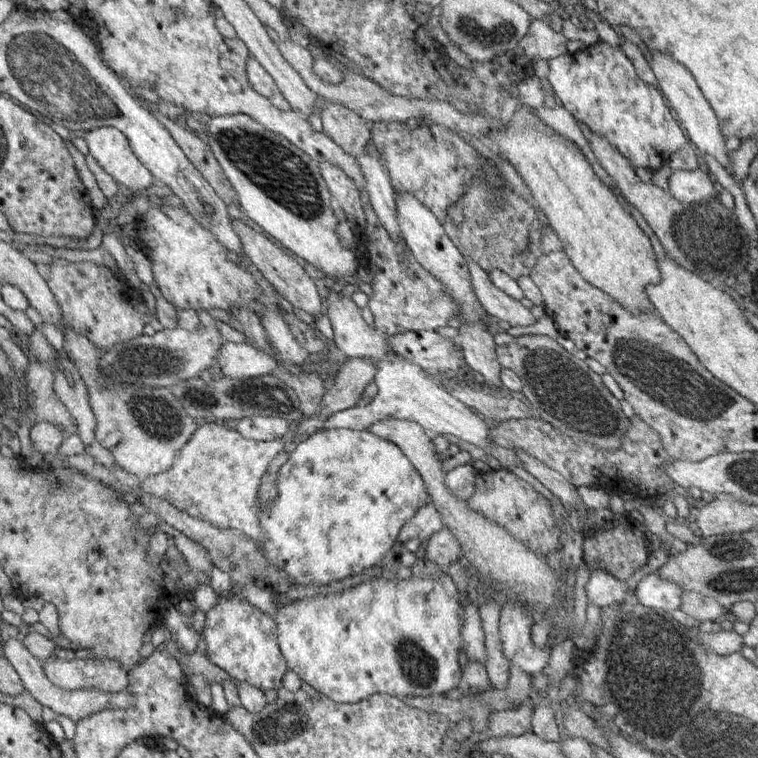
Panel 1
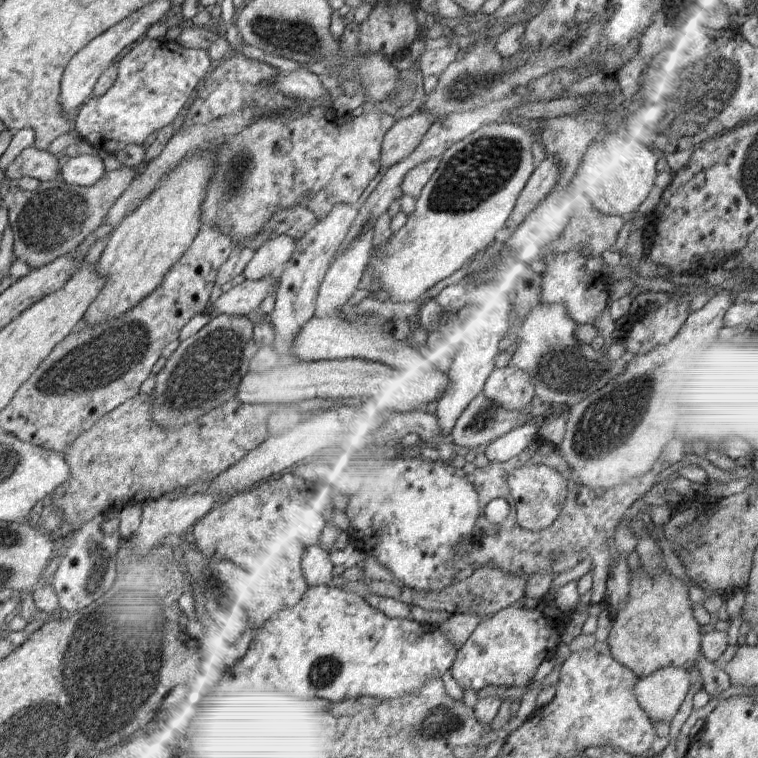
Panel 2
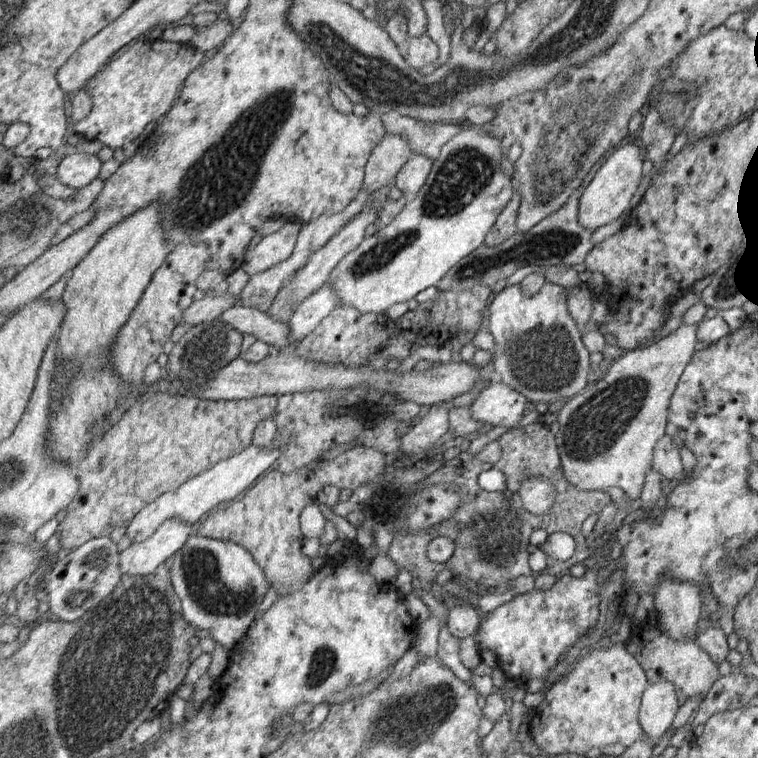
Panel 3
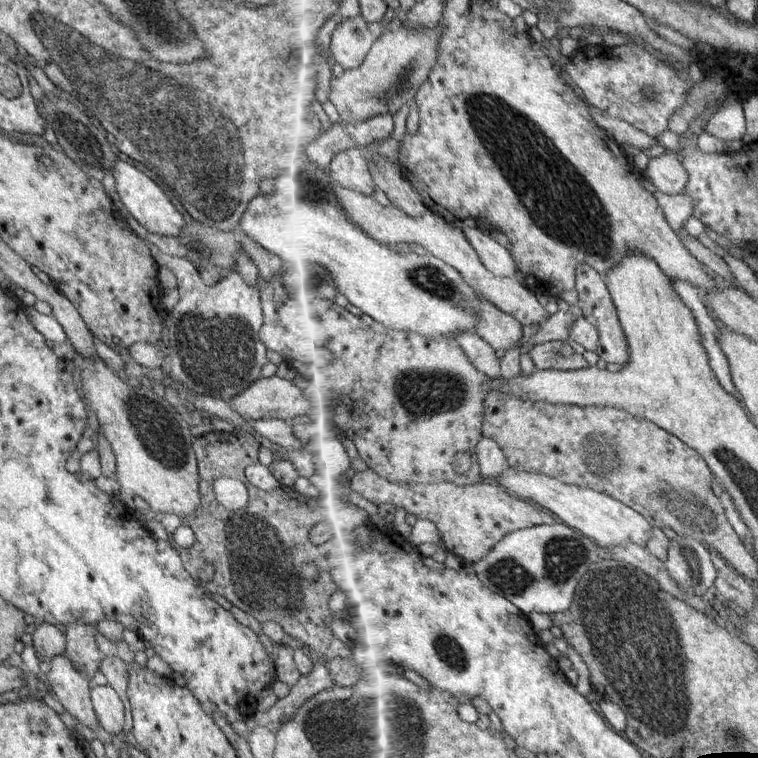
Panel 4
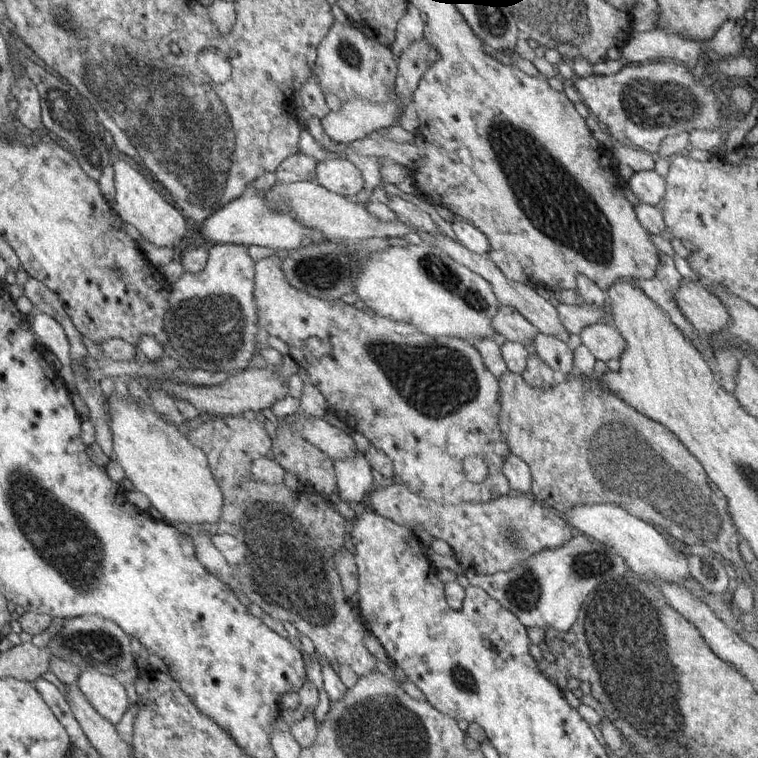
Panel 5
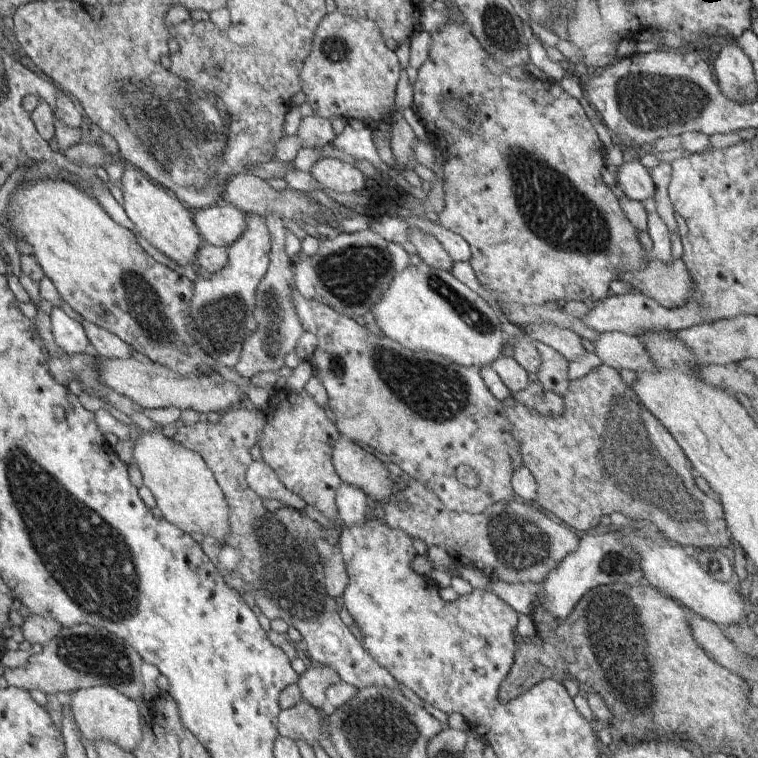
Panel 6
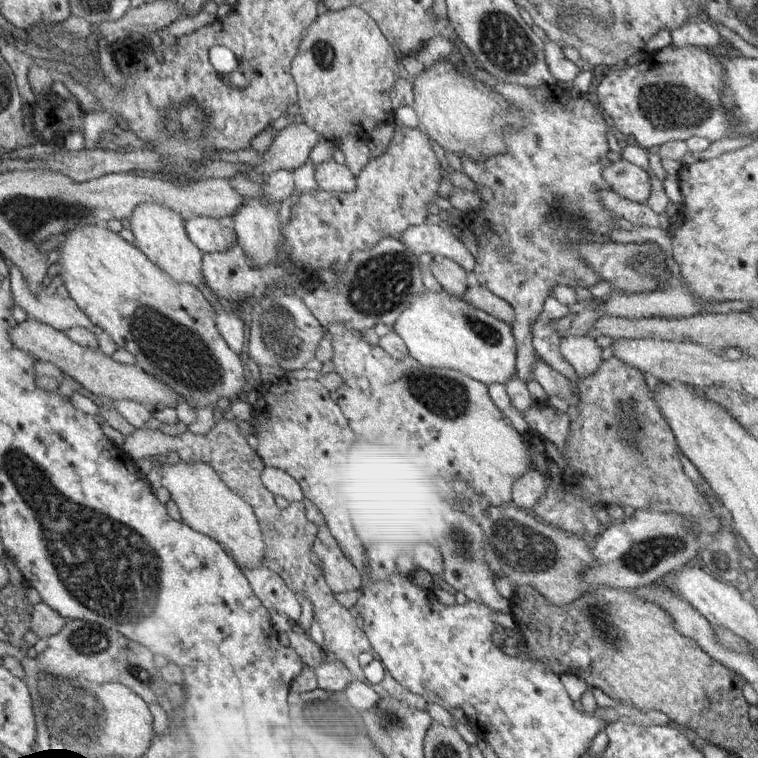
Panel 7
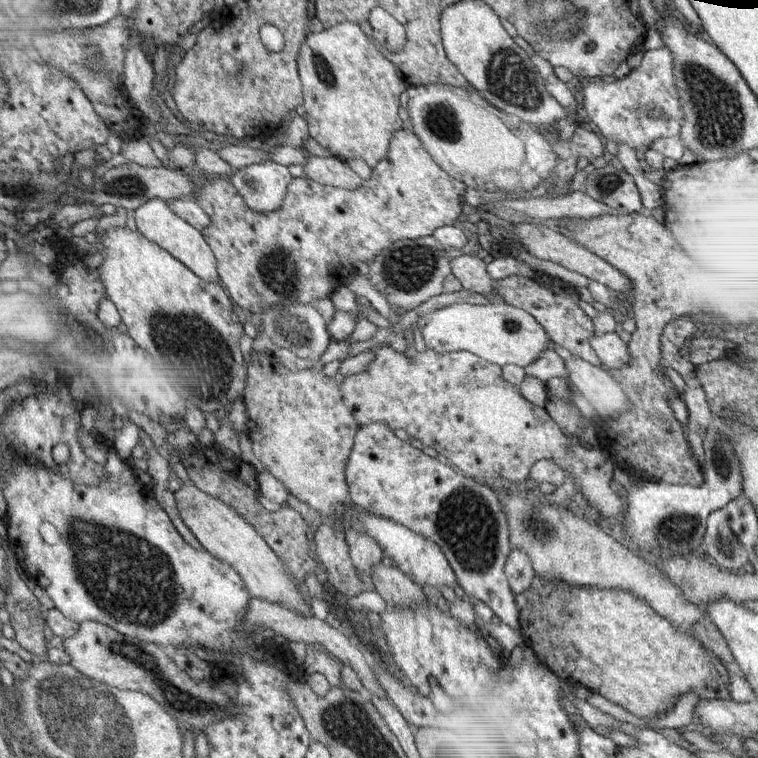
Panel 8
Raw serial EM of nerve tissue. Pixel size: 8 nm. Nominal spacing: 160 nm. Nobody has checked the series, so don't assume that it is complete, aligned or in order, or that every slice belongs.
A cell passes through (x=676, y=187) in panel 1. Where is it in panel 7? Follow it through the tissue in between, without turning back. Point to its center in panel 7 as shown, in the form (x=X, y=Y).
(x=629, y=181)

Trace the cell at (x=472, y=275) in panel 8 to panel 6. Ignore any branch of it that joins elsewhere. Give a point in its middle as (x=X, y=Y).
(x=432, y=253)

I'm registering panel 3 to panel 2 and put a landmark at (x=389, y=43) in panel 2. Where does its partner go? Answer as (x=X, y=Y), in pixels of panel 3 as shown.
(x=388, y=33)

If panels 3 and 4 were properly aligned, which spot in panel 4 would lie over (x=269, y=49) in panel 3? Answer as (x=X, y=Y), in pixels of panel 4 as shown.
(x=486, y=55)

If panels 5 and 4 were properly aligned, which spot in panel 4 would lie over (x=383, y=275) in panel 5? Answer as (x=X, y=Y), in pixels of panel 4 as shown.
(x=394, y=289)

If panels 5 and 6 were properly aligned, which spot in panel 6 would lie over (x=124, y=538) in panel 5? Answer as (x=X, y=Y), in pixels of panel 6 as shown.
(x=127, y=542)

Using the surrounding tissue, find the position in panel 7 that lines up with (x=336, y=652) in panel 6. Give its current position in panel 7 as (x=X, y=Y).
(x=341, y=647)

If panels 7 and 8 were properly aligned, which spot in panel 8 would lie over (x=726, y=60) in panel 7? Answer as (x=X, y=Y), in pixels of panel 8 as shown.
(x=707, y=64)

